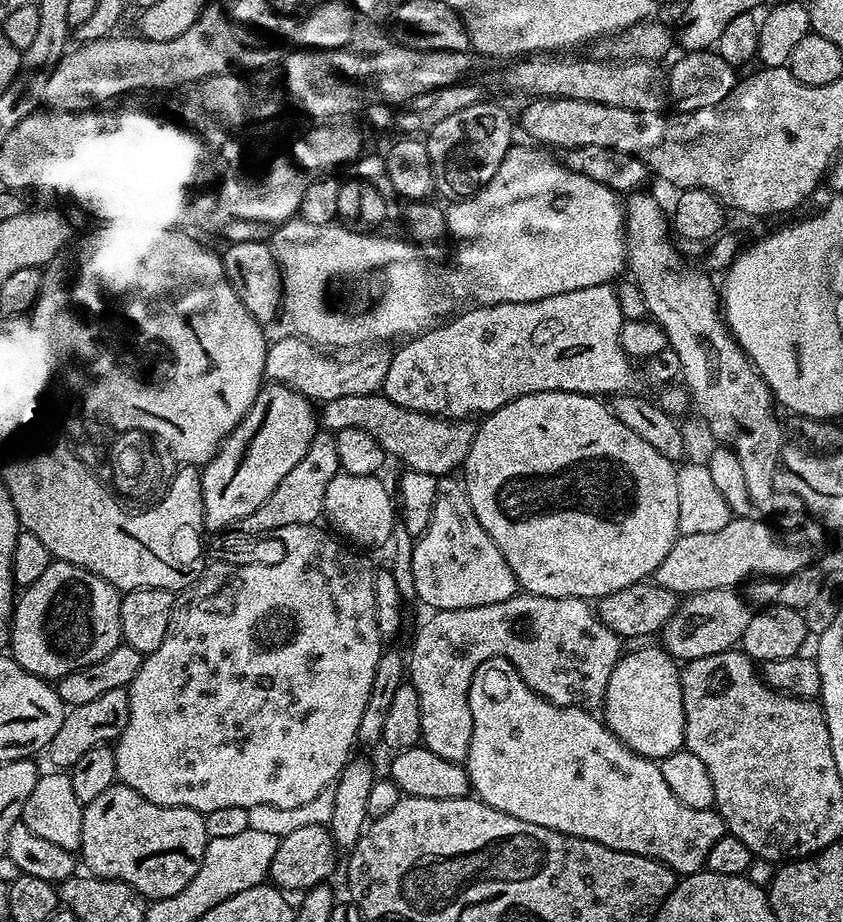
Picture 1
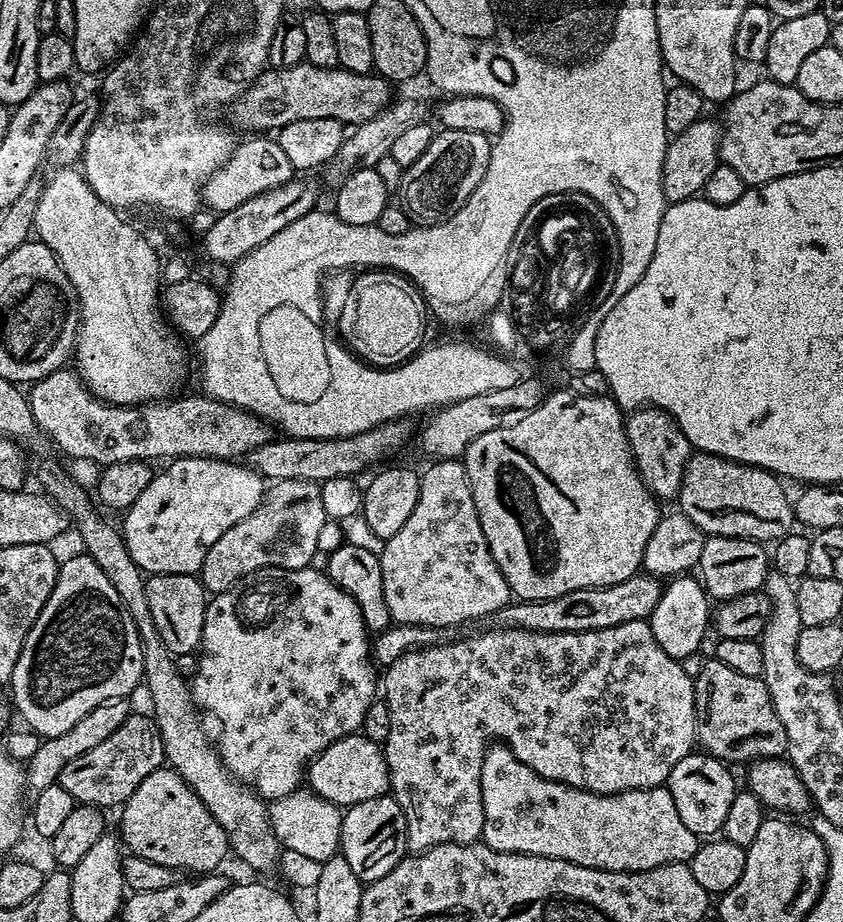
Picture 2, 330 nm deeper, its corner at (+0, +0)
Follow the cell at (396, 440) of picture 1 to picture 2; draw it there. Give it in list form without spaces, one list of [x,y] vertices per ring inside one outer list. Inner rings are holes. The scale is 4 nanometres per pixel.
[[[65,366],[31,385],[27,399],[34,422],[44,436],[48,435],[66,455],[76,460],[93,460],[99,466],[131,460],[157,462],[181,456],[236,460],[274,439],[269,421],[233,404],[213,400],[207,394],[199,395],[184,396],[181,400],[165,398],[150,404],[109,404],[85,384],[79,371]]]

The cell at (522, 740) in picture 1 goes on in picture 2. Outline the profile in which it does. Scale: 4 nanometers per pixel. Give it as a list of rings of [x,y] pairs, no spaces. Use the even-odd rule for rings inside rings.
[[[503,742],[489,747],[482,762],[482,810],[484,811],[483,843],[499,852],[534,854],[574,862],[611,872],[645,872],[663,864],[691,861],[698,847],[698,838],[690,834],[674,807],[667,787],[626,790],[603,796],[542,778],[526,762],[522,762]]]

